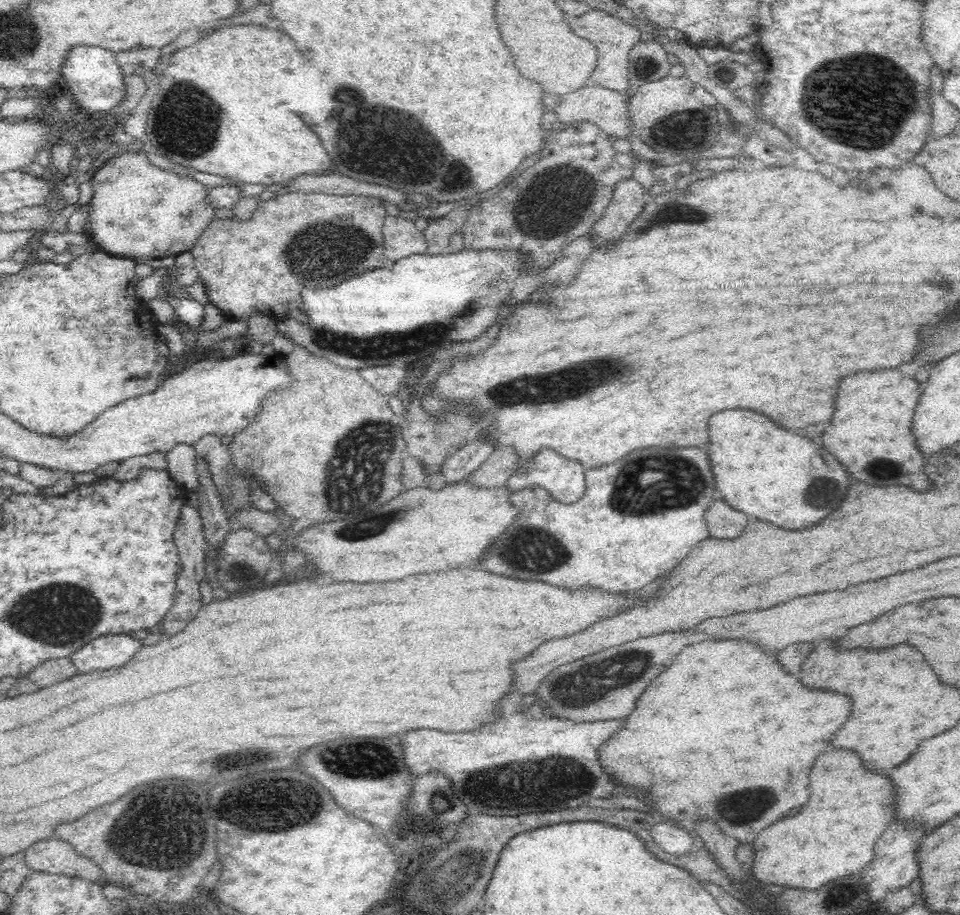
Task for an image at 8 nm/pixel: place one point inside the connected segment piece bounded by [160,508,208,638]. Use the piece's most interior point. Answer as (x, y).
(189, 538)

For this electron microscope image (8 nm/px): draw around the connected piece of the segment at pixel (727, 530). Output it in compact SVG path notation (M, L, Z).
M718 500L708 508L706 514L708 520L708 534L711 538L716 539L734 539L742 534L746 528L748 516L744 512L734 510L726 502Z

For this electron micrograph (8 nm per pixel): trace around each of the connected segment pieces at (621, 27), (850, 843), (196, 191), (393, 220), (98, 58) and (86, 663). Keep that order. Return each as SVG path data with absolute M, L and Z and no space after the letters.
M589 8L588 12L572 17L568 23L576 35L592 41L597 48L598 64L592 76L588 78L586 85L600 85L604 88L626 93L629 87L628 58L634 45L640 42L641 30L624 20L620 20L616 15L610 15L604 9Z
M832 750L820 754L810 774L810 800L804 810L796 816L778 820L753 840L755 861L751 868L752 877L768 885L816 890L831 881L860 872L874 858L876 840L895 821L894 800L894 784L886 776L864 768L862 758L854 750Z
M126 151L122 155L108 159L100 168L96 170L91 180L91 186L93 187L93 197L89 203L89 215L87 217L87 223L90 225L90 240L96 243L97 248L102 251L106 251L112 255L117 256L150 256L152 258L166 258L167 256L176 257L183 252L190 251L196 244L200 234L203 233L205 226L213 219L214 208L210 207L206 203L208 198L208 192L210 188L204 185L202 182L198 182L194 178L190 178L187 175L181 175L172 170L163 170L150 163L146 151L129 152Z
M403 214L396 216L388 216L383 224L383 237L384 237L384 257L386 260L391 260L396 263L402 258L413 255L426 253L428 248L428 241L426 240L425 233L418 230L414 225L414 220L406 219Z
M74 46L68 52L66 62L62 64L61 84L70 88L72 98L78 100L77 104L80 104L80 107L84 108L88 114L126 107L124 74L112 51L102 50L100 46Z
M108 634L88 642L72 654L72 664L78 673L110 670L130 662L142 647L142 641L130 635Z

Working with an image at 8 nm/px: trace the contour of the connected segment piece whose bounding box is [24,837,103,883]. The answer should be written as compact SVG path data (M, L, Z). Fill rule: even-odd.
M60 838L35 842L24 851L24 861L33 871L65 874L94 883L103 881L100 866Z

